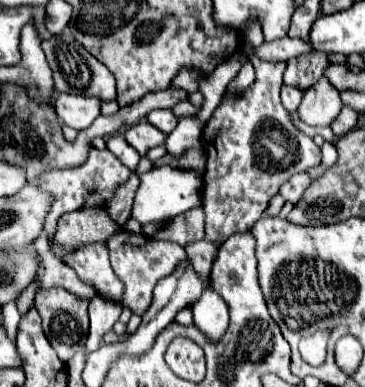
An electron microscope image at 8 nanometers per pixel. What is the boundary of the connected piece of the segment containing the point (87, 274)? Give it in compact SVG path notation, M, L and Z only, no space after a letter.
M87 245L87 247L79 247L77 251L69 253L63 259L69 267L73 267L77 271L77 275L93 285L99 295L103 295L105 299L119 303L121 299L121 291L123 285L119 283L119 279L115 277L111 265L109 265L109 255L107 255L107 247L103 245Z

